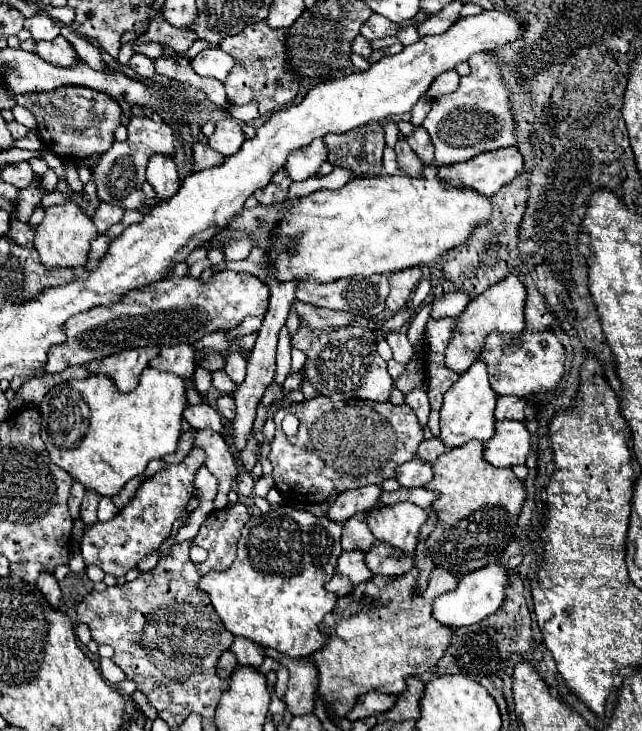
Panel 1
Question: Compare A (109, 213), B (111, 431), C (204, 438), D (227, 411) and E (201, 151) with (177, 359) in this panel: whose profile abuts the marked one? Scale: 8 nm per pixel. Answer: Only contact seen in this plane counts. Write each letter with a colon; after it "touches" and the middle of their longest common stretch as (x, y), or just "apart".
A: apart
B: touches (167, 372)
C: apart
D: apart
E: apart

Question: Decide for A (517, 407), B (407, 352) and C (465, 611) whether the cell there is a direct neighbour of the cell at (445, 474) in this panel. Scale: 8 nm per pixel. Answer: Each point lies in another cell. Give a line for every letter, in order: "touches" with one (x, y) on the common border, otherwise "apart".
A: apart
B: apart
C: touches (480, 568)

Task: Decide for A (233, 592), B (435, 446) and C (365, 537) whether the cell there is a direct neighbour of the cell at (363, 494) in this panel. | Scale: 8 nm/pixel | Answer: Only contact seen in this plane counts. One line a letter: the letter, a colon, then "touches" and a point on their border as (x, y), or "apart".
A: touches (333, 520)
B: apart
C: touches (352, 516)

